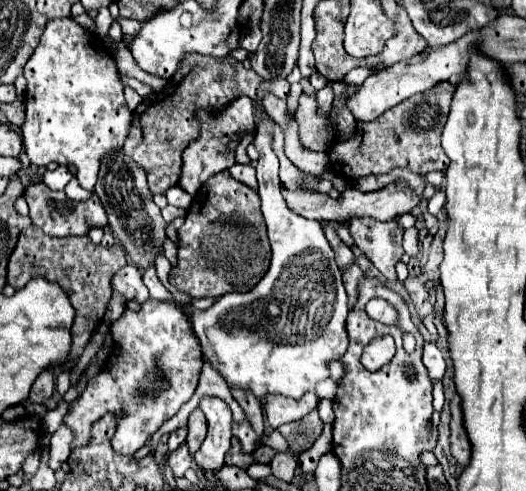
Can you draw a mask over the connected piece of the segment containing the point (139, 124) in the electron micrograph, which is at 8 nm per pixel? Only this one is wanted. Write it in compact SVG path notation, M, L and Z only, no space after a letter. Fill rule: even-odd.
M187 55L183 65L173 77L173 83L167 83L163 91L145 97L139 107L133 111L131 131L127 133L123 153L135 159L147 173L149 189L153 193L165 193L179 181L181 173L181 153L191 139L199 137L199 121L193 111L199 107L225 107L231 99L239 95L247 95L255 101L261 101L265 93L275 93L279 97L289 95L289 83L281 81L263 81L255 71L247 71L243 63L223 57L221 59L221 75L219 75L219 59L205 55ZM219 81L219 83L217 83Z

